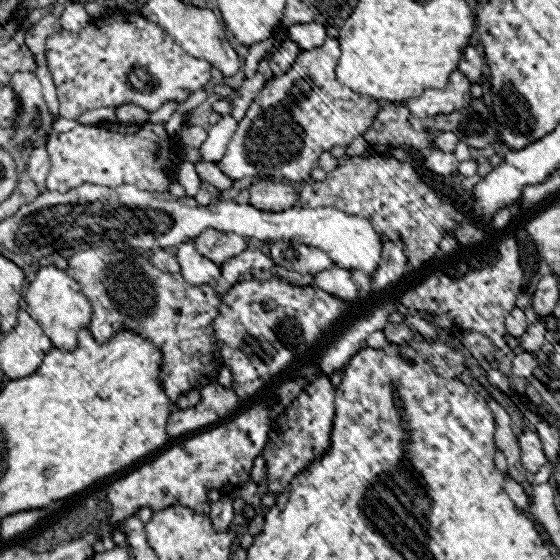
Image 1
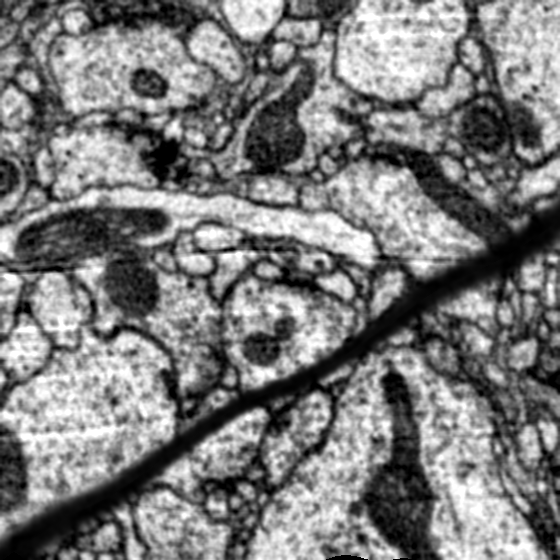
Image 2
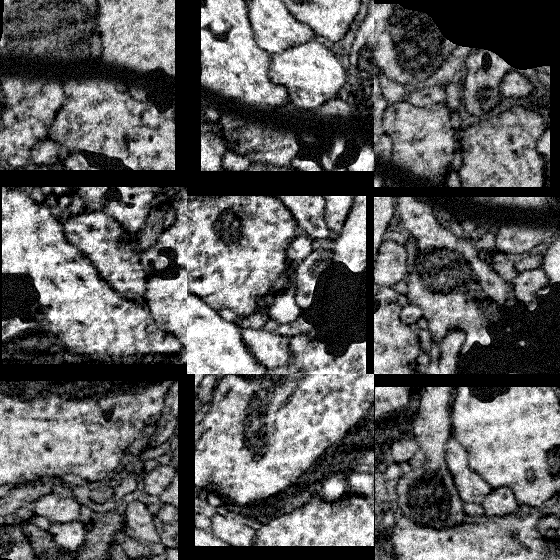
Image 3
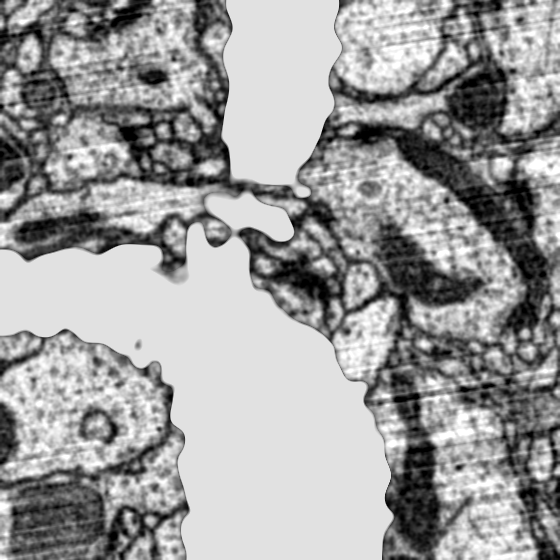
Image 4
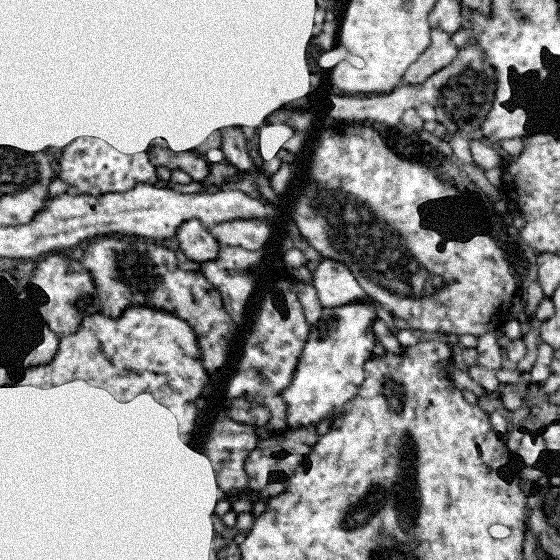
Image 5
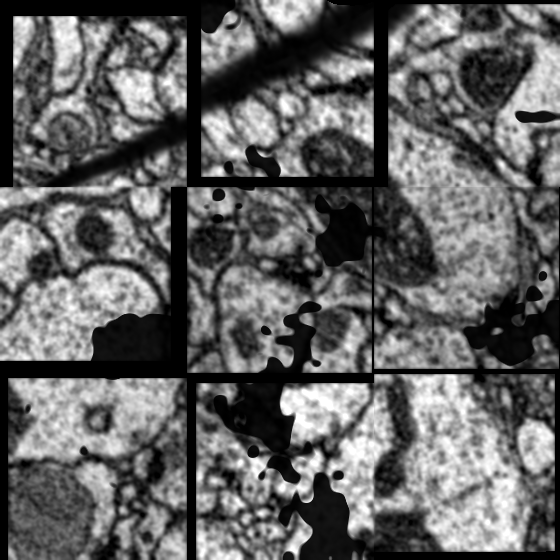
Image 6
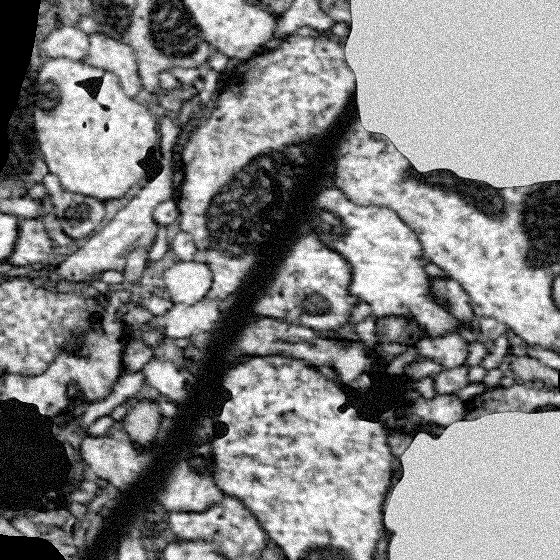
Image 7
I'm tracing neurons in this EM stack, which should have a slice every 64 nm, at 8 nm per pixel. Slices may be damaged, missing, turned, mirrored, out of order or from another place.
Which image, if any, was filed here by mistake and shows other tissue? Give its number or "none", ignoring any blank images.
none

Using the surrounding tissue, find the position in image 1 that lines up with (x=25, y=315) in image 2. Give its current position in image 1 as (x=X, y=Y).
(x=23, y=314)

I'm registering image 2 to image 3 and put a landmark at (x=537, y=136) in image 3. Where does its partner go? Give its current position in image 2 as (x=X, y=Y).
(x=71, y=41)

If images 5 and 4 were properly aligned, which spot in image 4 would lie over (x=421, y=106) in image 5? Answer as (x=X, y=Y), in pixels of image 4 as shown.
(x=438, y=111)

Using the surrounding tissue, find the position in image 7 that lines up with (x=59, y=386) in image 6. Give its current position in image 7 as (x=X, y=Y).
(x=310, y=503)

